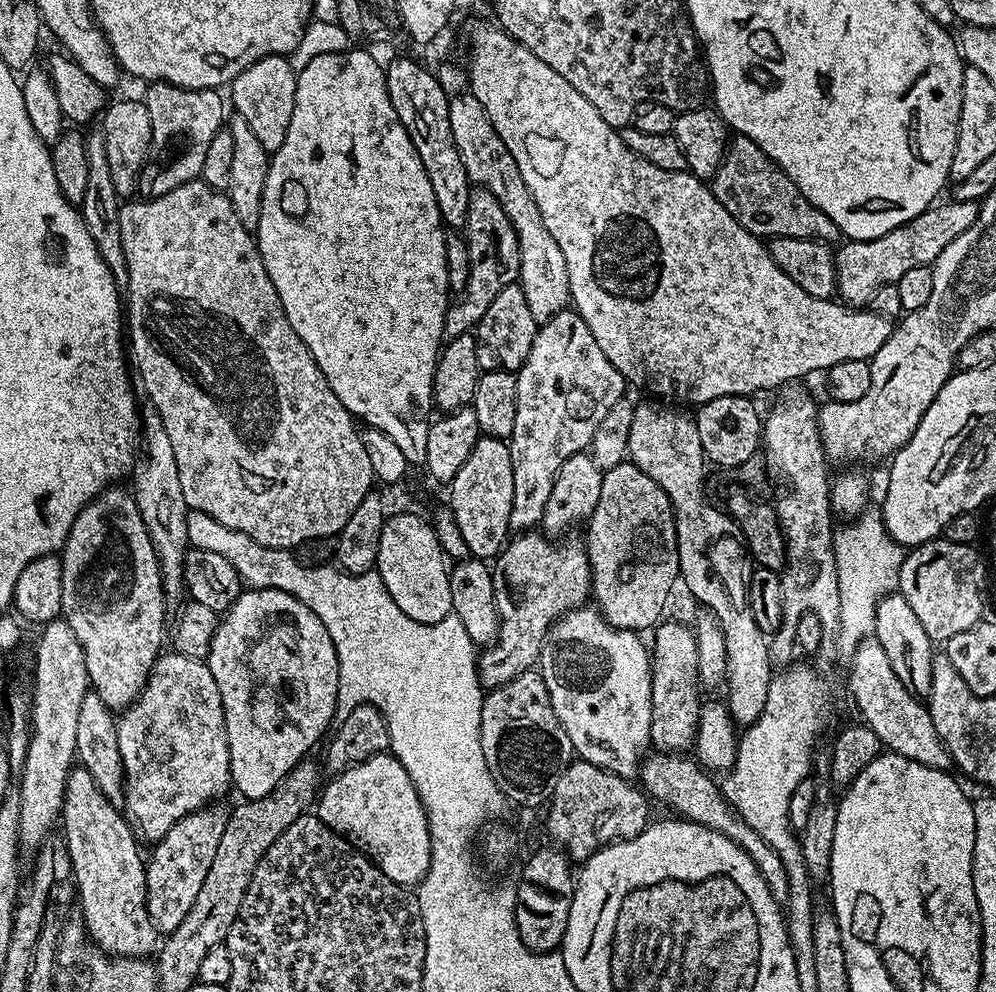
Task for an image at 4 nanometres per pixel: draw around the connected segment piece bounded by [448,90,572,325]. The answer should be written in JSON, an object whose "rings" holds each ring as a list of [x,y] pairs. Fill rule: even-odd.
{"rings":[[[464,90],[449,99],[450,130],[454,134],[454,142],[458,146],[458,154],[462,154],[462,166],[466,166],[466,174],[473,185],[488,188],[494,198],[506,212],[506,218],[516,231],[518,238],[518,254],[520,255],[519,286],[522,294],[526,294],[526,302],[530,306],[530,314],[534,314],[537,325],[545,324],[554,314],[565,311],[572,299],[570,278],[566,274],[566,258],[562,258],[562,249],[550,230],[546,230],[546,222],[542,222],[542,214],[538,210],[538,202],[530,194],[526,182],[522,182],[522,170],[518,170],[518,162],[514,162],[514,154],[506,150],[506,142],[494,130],[486,110],[482,110],[482,102],[474,98],[470,90]]]}

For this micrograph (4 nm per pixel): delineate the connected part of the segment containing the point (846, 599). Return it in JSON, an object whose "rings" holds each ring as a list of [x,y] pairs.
{"rings":[[[865,510],[834,536],[834,554],[838,570],[838,594],[840,595],[840,635],[838,648],[851,654],[856,647],[876,631],[874,618],[876,607],[883,596],[897,591],[900,571],[906,555],[905,545],[896,541],[886,530],[881,513]]]}

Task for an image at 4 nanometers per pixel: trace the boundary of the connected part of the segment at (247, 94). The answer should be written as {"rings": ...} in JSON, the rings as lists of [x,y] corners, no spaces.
{"rings":[[[267,56],[262,58],[258,62],[254,62],[250,66],[246,66],[246,70],[242,70],[242,74],[238,74],[234,79],[232,79],[230,85],[230,91],[232,91],[232,100],[230,96],[230,104],[232,104],[236,109],[234,109],[235,115],[246,118],[246,123],[249,124],[250,130],[254,130],[254,135],[258,137],[258,142],[262,142],[264,149],[269,152],[269,154],[274,153],[278,150],[278,146],[282,146],[282,142],[286,140],[286,130],[290,130],[290,114],[294,114],[294,90],[296,89],[296,71],[292,69],[292,61],[288,56]]]}

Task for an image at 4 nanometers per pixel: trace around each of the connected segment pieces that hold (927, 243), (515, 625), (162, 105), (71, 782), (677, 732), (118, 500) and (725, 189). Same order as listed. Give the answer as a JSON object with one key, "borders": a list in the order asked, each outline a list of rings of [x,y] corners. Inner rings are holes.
{"borders":[[[[953,199],[952,204],[937,202],[926,209],[918,218],[882,234],[873,240],[848,240],[835,249],[836,290],[839,299],[849,306],[871,305],[874,294],[882,286],[898,284],[906,270],[924,265],[933,265],[936,259],[958,238],[974,226],[980,213],[980,204],[975,200]]],[[[520,534],[509,539],[494,560],[492,581],[500,629],[491,645],[485,647],[478,656],[480,683],[488,690],[518,678],[518,674],[535,669],[540,658],[542,642],[552,623],[572,609],[581,607],[589,599],[592,590],[592,571],[588,553],[581,541],[579,544],[578,541],[572,540],[573,538],[555,540],[543,534],[532,535],[536,534]]],[[[157,80],[147,85],[148,93],[142,96],[146,110],[150,114],[150,126],[152,127],[152,146],[151,151],[154,153],[154,160],[161,164],[164,168],[152,168],[152,166],[145,166],[140,172],[140,179],[138,181],[138,192],[141,197],[151,198],[153,196],[161,196],[162,194],[170,194],[170,190],[174,190],[178,186],[182,186],[186,182],[197,179],[200,176],[203,163],[206,159],[206,150],[210,147],[210,142],[213,141],[214,136],[218,134],[220,129],[223,129],[226,124],[226,115],[224,116],[224,104],[226,108],[226,100],[220,97],[221,93],[215,88],[179,88],[173,84],[168,84],[164,80]]],[[[79,766],[73,767],[69,772],[68,781],[64,786],[63,824],[62,839],[72,859],[72,879],[78,904],[80,900],[79,915],[91,943],[96,943],[100,947],[99,951],[107,957],[151,957],[158,944],[158,933],[150,922],[146,906],[146,860],[143,855],[140,857],[140,848],[136,845],[137,835],[122,815],[121,809],[108,800],[106,794],[102,794],[98,782],[94,782],[87,770]]],[[[661,619],[654,629],[656,637],[650,640],[650,659],[652,662],[652,709],[650,710],[650,738],[651,747],[658,752],[684,754],[696,743],[702,699],[702,685],[698,670],[698,646],[696,634],[680,620]]],[[[113,486],[105,488],[95,500],[90,501],[89,504],[85,504],[84,509],[78,514],[78,518],[74,518],[74,526],[70,526],[70,534],[66,538],[59,557],[62,580],[61,613],[63,619],[68,621],[70,630],[74,630],[74,634],[84,651],[91,691],[96,692],[98,698],[102,698],[102,702],[106,702],[108,708],[123,710],[140,697],[140,692],[148,681],[148,675],[152,673],[152,667],[156,664],[156,657],[161,655],[162,647],[160,648],[160,643],[166,640],[166,634],[164,638],[164,607],[166,607],[166,601],[164,591],[162,590],[160,567],[158,566],[158,558],[154,554],[154,546],[150,542],[148,527],[142,522],[142,514],[136,505],[135,495],[131,491],[123,492],[120,486]]],[[[736,134],[731,137],[724,161],[718,166],[715,176],[710,181],[712,192],[730,210],[730,214],[750,234],[761,238],[785,236],[803,240],[839,241],[842,233],[840,227],[818,206],[811,204],[790,182],[788,175],[762,151],[750,138]]]]}

